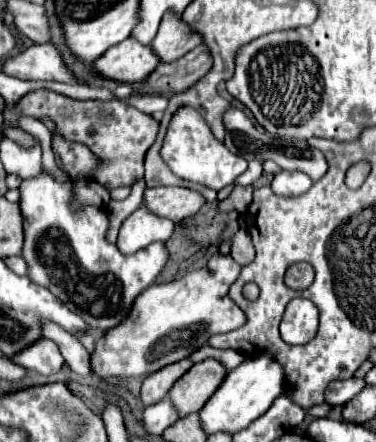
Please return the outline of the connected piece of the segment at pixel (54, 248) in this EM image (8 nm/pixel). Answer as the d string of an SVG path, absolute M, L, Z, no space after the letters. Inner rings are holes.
M41 169L39 175L25 179L19 187L21 191L21 213L25 219L25 261L29 265L29 277L33 283L41 283L43 287L49 287L53 295L57 295L73 313L81 315L89 327L97 327L101 331L113 329L121 325L137 299L141 291L145 291L149 285L155 283L159 273L163 271L169 251L165 243L153 243L137 253L123 255L117 245L113 245L107 239L109 231L109 217L107 211L95 205L87 205L81 209L75 209L75 189L71 181L57 181L53 173Z

